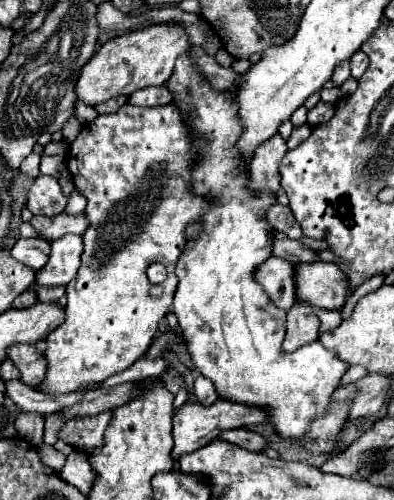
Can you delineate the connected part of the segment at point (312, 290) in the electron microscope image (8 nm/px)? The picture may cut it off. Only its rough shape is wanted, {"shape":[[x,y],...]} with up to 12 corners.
{"shape":[[296,263],[296,297],[342,309],[344,273],[332,263]]}

